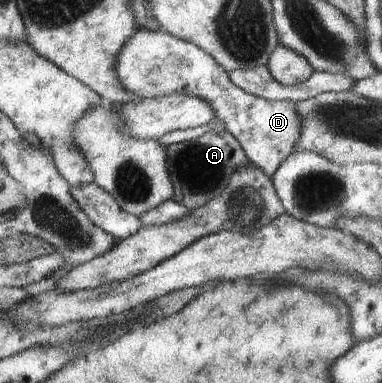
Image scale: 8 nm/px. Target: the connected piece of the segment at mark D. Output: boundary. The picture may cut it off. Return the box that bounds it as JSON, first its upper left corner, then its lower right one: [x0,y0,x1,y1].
[116,29,304,178]

